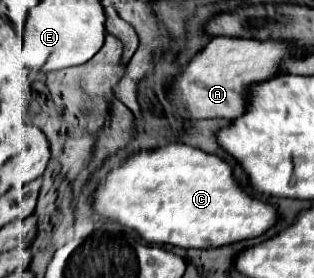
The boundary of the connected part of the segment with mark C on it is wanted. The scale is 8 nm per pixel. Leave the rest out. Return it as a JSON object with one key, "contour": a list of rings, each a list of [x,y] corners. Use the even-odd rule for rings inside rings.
{"contour":[[[183,143],[131,155],[123,165],[107,175],[105,183],[93,195],[93,207],[99,215],[135,229],[147,243],[175,245],[181,249],[223,247],[261,237],[271,229],[271,205],[251,197],[235,179],[229,163],[217,155],[209,155]]]}

